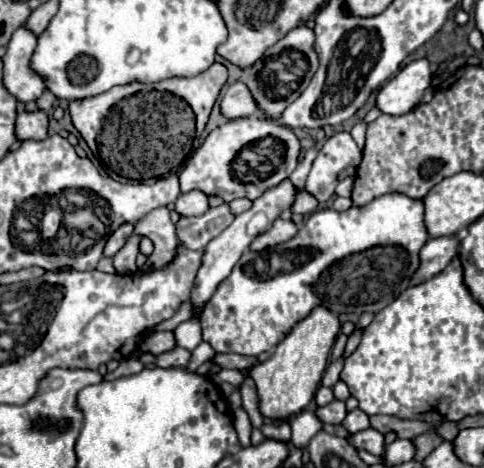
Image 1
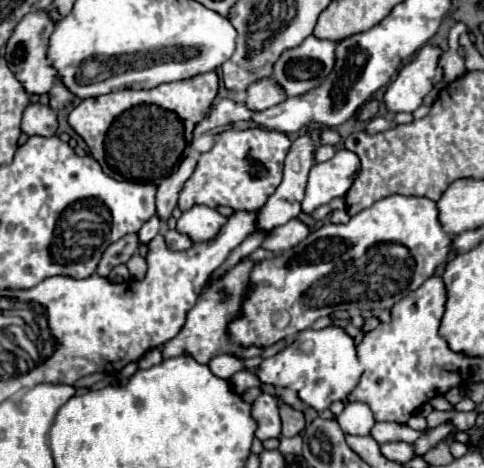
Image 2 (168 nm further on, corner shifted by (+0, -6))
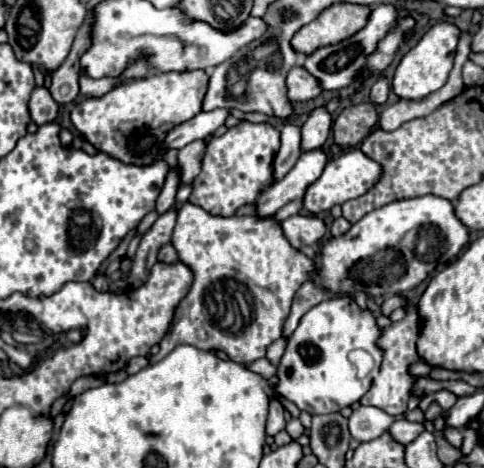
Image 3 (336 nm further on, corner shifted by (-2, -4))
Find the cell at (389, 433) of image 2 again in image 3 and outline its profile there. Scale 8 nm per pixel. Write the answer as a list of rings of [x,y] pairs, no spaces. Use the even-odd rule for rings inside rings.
[[[397,418],[397,420],[393,422],[393,426],[389,428],[391,436],[395,436],[395,440],[399,440],[401,444],[411,444],[423,430],[425,430],[423,424],[407,422],[407,420],[403,420],[403,418]]]

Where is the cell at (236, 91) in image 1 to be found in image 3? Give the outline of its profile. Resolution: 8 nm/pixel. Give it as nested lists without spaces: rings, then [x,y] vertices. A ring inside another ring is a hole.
[[[295,66],[291,68],[289,76],[287,76],[287,94],[291,96],[293,102],[305,102],[305,100],[313,100],[323,92],[321,82],[309,74],[303,66]]]

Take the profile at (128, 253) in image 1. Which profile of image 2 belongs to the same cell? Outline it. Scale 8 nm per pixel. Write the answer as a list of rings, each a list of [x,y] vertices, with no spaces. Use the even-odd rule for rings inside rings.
[[[153,216],[149,222],[145,222],[145,226],[139,230],[139,244],[147,244],[149,240],[153,240],[159,234],[159,226],[161,226],[161,222],[157,222],[157,216]]]

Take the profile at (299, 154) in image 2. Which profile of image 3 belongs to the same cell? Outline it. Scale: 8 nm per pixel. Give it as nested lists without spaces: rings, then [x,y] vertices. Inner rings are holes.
[[[325,106],[315,108],[309,114],[307,122],[303,124],[303,150],[321,148],[331,134],[331,124],[333,124],[333,118],[327,112],[327,108]]]

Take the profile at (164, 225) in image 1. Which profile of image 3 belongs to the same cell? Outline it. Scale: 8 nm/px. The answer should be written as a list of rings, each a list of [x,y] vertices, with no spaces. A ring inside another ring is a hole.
[[[195,140],[177,152],[177,162],[183,172],[183,184],[193,182],[195,176],[201,172],[201,160],[205,156],[205,148],[207,148],[205,140]]]

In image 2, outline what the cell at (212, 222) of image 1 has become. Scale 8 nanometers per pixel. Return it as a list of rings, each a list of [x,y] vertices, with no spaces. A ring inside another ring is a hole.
[[[167,230],[165,242],[171,250],[189,250],[193,246],[193,240],[189,236],[181,234],[179,230]]]

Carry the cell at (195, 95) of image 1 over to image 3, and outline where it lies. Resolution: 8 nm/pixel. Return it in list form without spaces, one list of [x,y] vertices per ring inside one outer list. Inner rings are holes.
[[[205,70],[155,72],[141,80],[119,84],[101,98],[83,98],[73,108],[71,120],[75,128],[85,136],[85,140],[91,142],[97,150],[115,156],[125,164],[147,165],[154,159],[154,155],[163,155],[167,150],[157,147],[155,153],[145,151],[142,155],[136,154],[129,147],[129,140],[133,138],[135,130],[151,132],[156,142],[162,141],[171,128],[191,120],[201,112],[203,92],[207,92],[207,80],[209,78]]]

